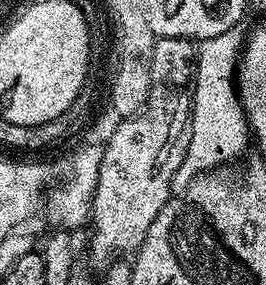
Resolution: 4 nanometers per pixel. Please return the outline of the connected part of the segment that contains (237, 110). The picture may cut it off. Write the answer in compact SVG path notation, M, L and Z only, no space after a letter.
M231 29L198 43L191 121L185 138L183 163L179 165L180 179L190 180L208 170L226 167L246 148L247 142L249 146L249 127L237 89L237 67L245 45L245 34L241 31Z

